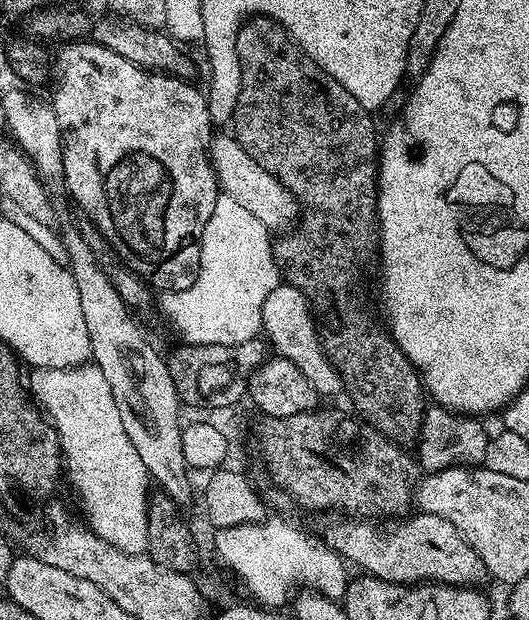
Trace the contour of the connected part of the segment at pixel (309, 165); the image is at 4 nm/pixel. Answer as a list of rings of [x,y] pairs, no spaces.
[[[254,16],[244,22],[242,22],[239,28],[239,36],[237,37],[237,47],[239,48],[239,60],[241,61],[241,91],[239,92],[239,104],[235,104],[235,112],[233,113],[233,120],[231,123],[231,133],[234,138],[237,139],[237,143],[247,152],[247,156],[251,156],[251,160],[255,160],[255,164],[259,164],[259,168],[263,168],[267,172],[271,172],[271,176],[275,176],[280,180],[284,186],[286,186],[294,196],[297,197],[297,205],[299,207],[299,221],[296,223],[295,228],[297,230],[290,229],[288,232],[290,234],[285,234],[280,239],[279,237],[274,241],[273,244],[273,259],[277,265],[277,269],[281,272],[281,277],[286,283],[295,288],[305,291],[310,303],[311,309],[315,315],[315,321],[319,327],[319,333],[321,336],[321,346],[325,349],[325,355],[331,360],[331,364],[335,369],[337,369],[337,375],[341,378],[341,385],[343,387],[344,393],[347,395],[349,393],[349,398],[353,401],[353,406],[358,410],[356,413],[360,415],[364,421],[368,422],[370,426],[375,427],[381,435],[385,438],[391,439],[391,441],[396,442],[398,446],[402,448],[409,448],[418,441],[421,436],[421,425],[423,424],[425,409],[427,407],[427,394],[423,389],[421,384],[421,376],[418,374],[417,370],[411,364],[411,360],[407,360],[405,353],[397,346],[397,341],[393,339],[392,334],[389,333],[388,329],[380,321],[379,323],[373,319],[373,314],[369,310],[364,310],[365,306],[365,286],[361,281],[365,278],[365,273],[369,270],[369,265],[376,263],[379,258],[379,247],[381,245],[381,232],[377,224],[377,172],[379,169],[379,130],[377,134],[377,126],[373,123],[374,115],[363,108],[363,104],[359,104],[359,100],[355,100],[355,96],[351,96],[351,92],[347,92],[347,88],[343,88],[343,84],[339,84],[339,80],[332,78],[327,71],[322,68],[320,64],[316,62],[315,59],[310,58],[306,51],[302,50],[296,42],[293,41],[292,36],[276,22],[275,19],[262,16]]]

